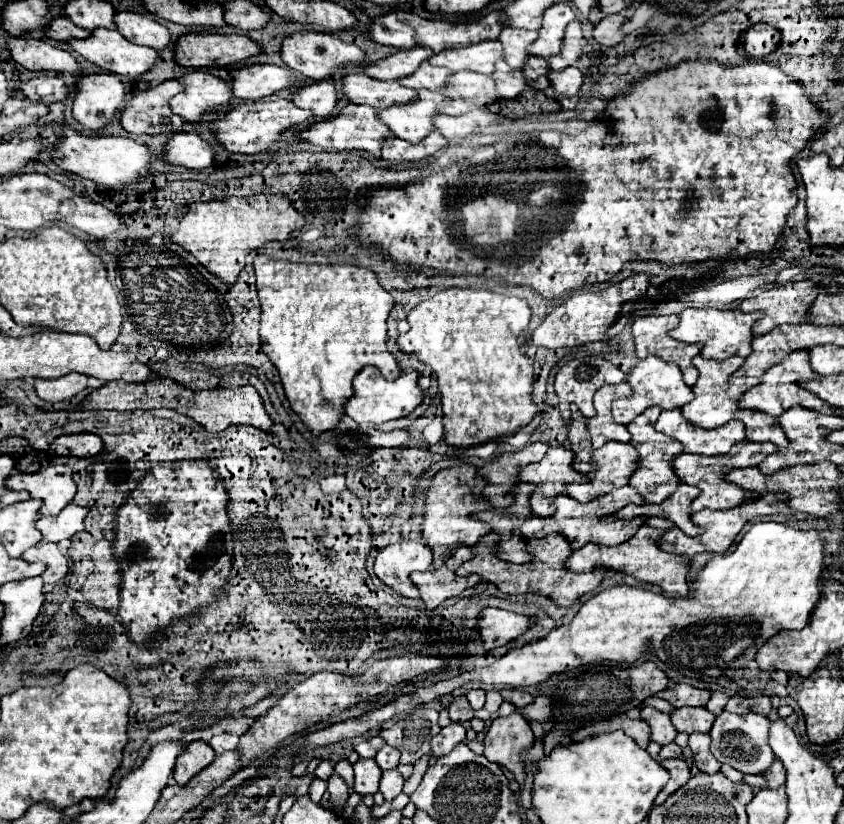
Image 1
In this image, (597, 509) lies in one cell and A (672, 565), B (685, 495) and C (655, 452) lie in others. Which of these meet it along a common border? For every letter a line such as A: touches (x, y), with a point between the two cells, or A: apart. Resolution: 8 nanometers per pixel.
A: touches (582, 546)
B: touches (630, 504)
C: touches (638, 491)

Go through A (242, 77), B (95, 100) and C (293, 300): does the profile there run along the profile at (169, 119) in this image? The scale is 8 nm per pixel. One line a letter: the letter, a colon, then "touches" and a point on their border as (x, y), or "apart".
A: apart
B: touches (121, 108)
C: apart

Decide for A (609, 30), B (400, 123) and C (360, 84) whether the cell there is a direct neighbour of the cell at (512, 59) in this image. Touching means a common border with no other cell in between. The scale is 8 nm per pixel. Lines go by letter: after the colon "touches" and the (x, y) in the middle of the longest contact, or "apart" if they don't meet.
A: apart
B: apart
C: apart

